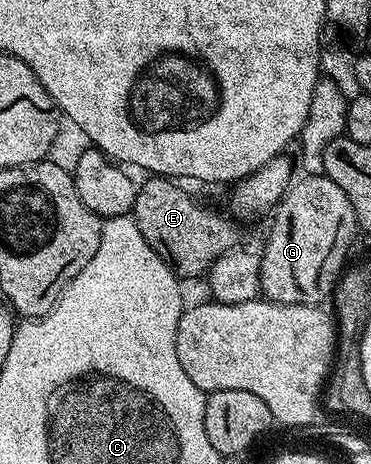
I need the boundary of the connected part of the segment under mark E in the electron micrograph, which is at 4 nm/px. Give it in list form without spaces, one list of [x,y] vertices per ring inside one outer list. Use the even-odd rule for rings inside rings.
[[[148,175],[143,178],[139,182],[137,191],[136,191],[136,202],[134,203],[134,207],[132,208],[130,216],[138,223],[138,231],[142,231],[142,239],[146,239],[146,243],[150,243],[150,247],[156,254],[161,257],[165,261],[167,265],[170,266],[176,273],[177,277],[181,279],[187,279],[187,277],[200,277],[203,278],[205,274],[207,274],[208,270],[211,269],[212,264],[217,261],[219,257],[222,255],[226,255],[226,251],[230,251],[231,249],[237,248],[238,242],[236,241],[240,237],[240,233],[235,229],[232,224],[234,224],[233,218],[231,216],[219,213],[216,209],[211,209],[208,205],[203,205],[202,202],[199,201],[196,197],[191,197],[190,194],[187,193],[186,190],[183,189],[183,184],[177,183],[175,180],[166,178],[166,177],[157,177],[155,175]]]

